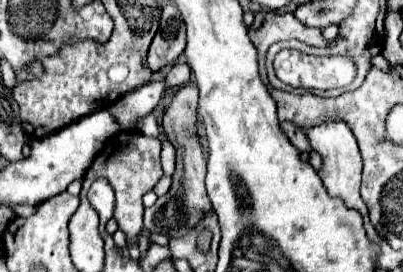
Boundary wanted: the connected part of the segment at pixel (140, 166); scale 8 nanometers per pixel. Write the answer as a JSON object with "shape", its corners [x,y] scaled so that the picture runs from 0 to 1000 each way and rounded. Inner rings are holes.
{"shape":[[[300,485],[285,515],[275,515],[266,529],[266,544],[256,544],[241,566],[241,588],[231,588],[231,603],[221,610],[221,632],[206,654],[211,706],[221,699],[221,684],[241,654],[266,654],[270,662],[270,676],[285,706],[285,728],[290,728],[285,809],[295,816],[295,838],[315,860],[315,882],[335,882],[345,846],[355,838],[355,750],[350,750],[355,713],[380,699],[380,684],[404,647],[400,596],[395,596],[395,559],[400,559],[400,522],[390,507],[370,507],[370,500],[355,500],[355,493],[335,485],[335,529],[330,529],[330,493]]]}

